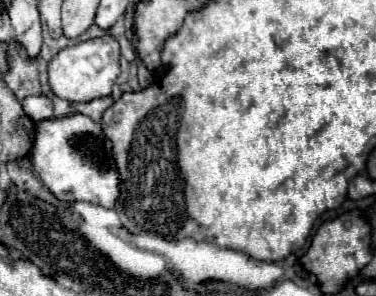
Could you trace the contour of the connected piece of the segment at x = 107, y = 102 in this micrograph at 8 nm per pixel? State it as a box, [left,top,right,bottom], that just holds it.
[73,96,115,120]

